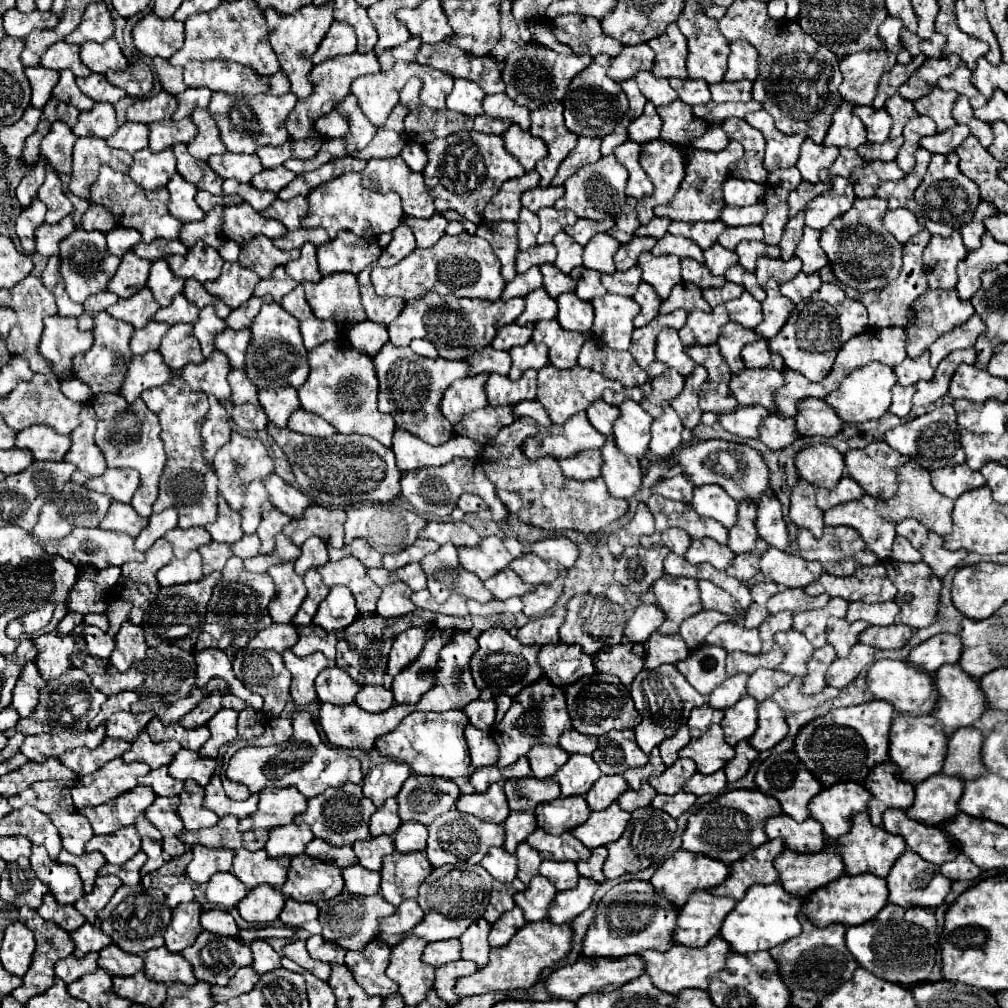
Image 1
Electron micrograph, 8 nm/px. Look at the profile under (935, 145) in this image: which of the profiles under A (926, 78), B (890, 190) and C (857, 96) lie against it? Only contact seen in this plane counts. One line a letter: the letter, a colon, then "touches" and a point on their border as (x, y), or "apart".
A: apart
B: touches (927, 150)
C: apart

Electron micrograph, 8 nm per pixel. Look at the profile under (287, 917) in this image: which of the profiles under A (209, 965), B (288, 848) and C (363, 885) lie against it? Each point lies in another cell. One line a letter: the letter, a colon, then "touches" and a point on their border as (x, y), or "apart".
A: apart
B: apart
C: apart

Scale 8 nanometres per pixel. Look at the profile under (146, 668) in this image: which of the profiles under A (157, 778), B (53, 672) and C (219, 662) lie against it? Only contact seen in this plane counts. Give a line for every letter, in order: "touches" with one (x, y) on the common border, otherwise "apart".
A: apart
B: touches (74, 655)
C: touches (195, 669)

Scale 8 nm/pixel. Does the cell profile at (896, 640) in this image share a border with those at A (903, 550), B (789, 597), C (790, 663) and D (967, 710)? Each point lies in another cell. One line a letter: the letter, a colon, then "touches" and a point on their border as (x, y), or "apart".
A: apart
B: apart
C: apart
D: apart

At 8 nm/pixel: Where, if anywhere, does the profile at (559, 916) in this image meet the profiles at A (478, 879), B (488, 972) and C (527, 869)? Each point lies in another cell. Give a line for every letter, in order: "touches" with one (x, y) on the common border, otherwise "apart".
A: apart
B: touches (557, 923)
C: apart

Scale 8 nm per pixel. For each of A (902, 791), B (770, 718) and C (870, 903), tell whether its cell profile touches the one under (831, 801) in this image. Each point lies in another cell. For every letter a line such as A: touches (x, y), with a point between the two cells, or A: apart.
A: touches (869, 794)
B: apart
C: apart

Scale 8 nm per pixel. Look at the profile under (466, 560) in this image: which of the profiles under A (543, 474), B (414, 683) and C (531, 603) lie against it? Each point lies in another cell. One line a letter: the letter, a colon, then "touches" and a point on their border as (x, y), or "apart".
A: apart
B: apart
C: apart

